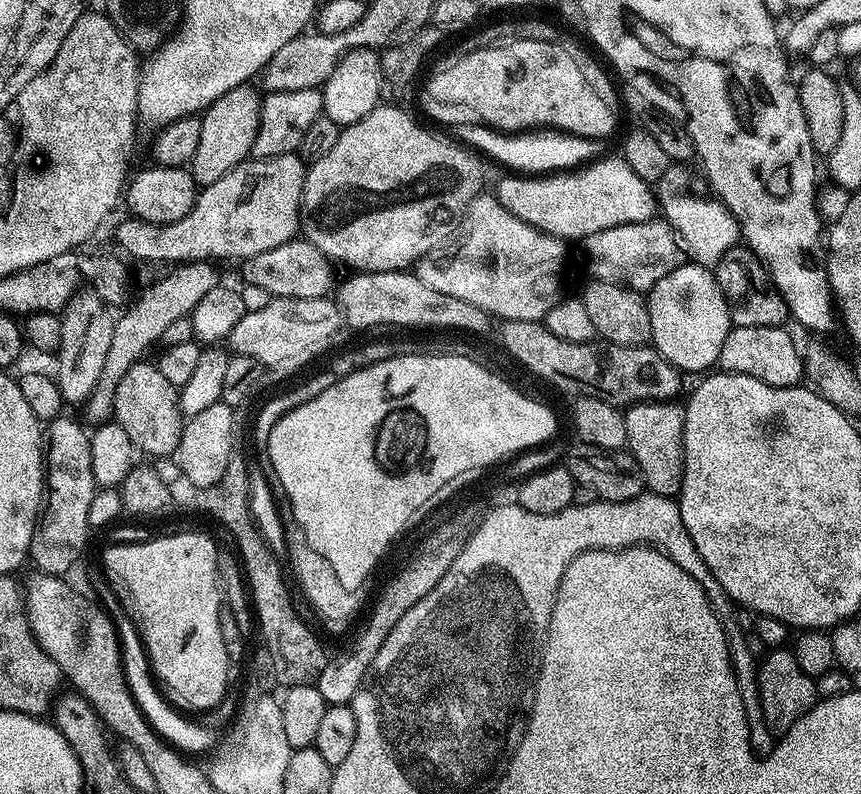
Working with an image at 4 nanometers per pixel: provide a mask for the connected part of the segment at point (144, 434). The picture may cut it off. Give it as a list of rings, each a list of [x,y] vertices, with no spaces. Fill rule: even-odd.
[[[148,363],[130,366],[130,370],[122,374],[114,394],[112,416],[115,423],[120,424],[126,434],[130,434],[130,442],[139,451],[141,448],[152,456],[171,457],[180,441],[182,427],[178,388],[166,380],[155,363]]]

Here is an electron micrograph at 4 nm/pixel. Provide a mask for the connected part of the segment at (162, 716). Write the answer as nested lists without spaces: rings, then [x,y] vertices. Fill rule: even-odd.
[[[98,562],[88,565],[86,568],[86,578],[93,590],[91,593],[99,600],[102,608],[104,608],[108,614],[110,621],[112,621],[114,629],[117,631],[118,642],[121,646],[121,664],[124,670],[124,680],[127,682],[128,689],[131,691],[131,696],[135,698],[140,712],[143,713],[148,720],[148,724],[151,725],[165,741],[181,753],[190,756],[208,751],[208,753],[211,753],[219,743],[219,735],[216,736],[212,729],[192,720],[188,720],[178,714],[158,692],[159,687],[153,676],[154,673],[151,669],[147,652],[144,649],[143,640],[140,639],[140,633],[136,629],[136,624],[129,618],[128,612],[122,606],[117,595],[114,594],[113,588],[110,586],[103,570],[103,565]]]

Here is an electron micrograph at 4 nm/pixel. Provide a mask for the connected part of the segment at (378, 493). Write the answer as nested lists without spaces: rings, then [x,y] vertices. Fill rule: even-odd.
[[[418,355],[394,356],[389,360],[379,361],[377,364],[360,368],[358,371],[341,376],[332,383],[318,398],[310,398],[302,406],[290,410],[282,419],[273,426],[266,437],[268,444],[268,460],[272,463],[271,471],[274,480],[284,487],[288,495],[288,504],[292,507],[292,516],[296,519],[298,527],[304,531],[303,543],[313,548],[317,554],[325,557],[331,563],[332,569],[338,576],[338,581],[346,591],[355,593],[364,584],[364,579],[376,568],[376,563],[388,552],[388,547],[401,539],[405,533],[401,525],[405,524],[408,516],[420,508],[428,496],[432,496],[445,480],[452,479],[457,472],[466,470],[486,470],[491,464],[496,464],[500,459],[515,457],[521,452],[541,447],[553,439],[556,432],[556,416],[544,404],[523,396],[512,384],[507,384],[500,376],[495,376],[488,368],[483,368],[476,360],[468,356],[451,355]]]

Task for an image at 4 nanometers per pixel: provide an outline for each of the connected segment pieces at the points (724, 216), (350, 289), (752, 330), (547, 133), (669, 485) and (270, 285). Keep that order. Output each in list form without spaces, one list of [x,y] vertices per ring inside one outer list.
[[[673,162],[662,174],[660,183],[655,185],[654,191],[658,201],[659,211],[663,219],[676,231],[682,241],[682,247],[690,257],[691,263],[711,265],[722,258],[726,250],[737,247],[741,239],[740,224],[732,211],[719,199],[707,200],[704,196],[691,196],[688,193],[688,172],[683,163]]]
[[[411,271],[361,272],[340,288],[338,303],[345,325],[352,328],[376,328],[379,324],[405,324],[408,328],[461,328],[480,332],[490,321],[489,313],[462,298],[450,298],[434,286],[426,286]]]
[[[784,326],[729,328],[726,342],[722,342],[718,364],[723,371],[758,378],[758,382],[766,382],[766,386],[775,388],[795,388],[805,379],[804,359],[798,350],[794,350],[794,338]]]
[[[459,124],[454,130],[455,137],[467,147],[494,158],[510,167],[508,169],[526,174],[546,174],[570,170],[590,159],[599,157],[604,148],[597,140],[582,139],[580,136],[559,132],[556,129],[535,129],[524,133],[503,133],[483,124]]]
[[[650,400],[633,404],[624,412],[627,451],[642,470],[644,487],[659,496],[679,497],[686,478],[686,412],[676,402]]]
[[[297,238],[282,246],[274,246],[274,250],[262,250],[262,254],[254,254],[243,261],[244,284],[262,286],[273,298],[325,298],[332,288],[333,261],[318,250],[309,240]]]

